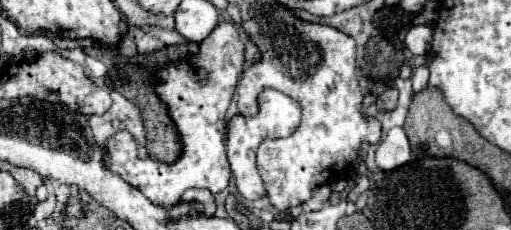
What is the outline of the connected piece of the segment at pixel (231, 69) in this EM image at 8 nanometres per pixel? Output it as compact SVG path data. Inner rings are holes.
M219 24L199 44L197 54L193 54L185 60L177 60L177 62L155 68L151 72L149 82L151 82L153 92L167 106L167 112L169 112L169 116L171 116L171 120L177 128L177 134L181 138L181 154L173 164L165 164L165 162L157 162L157 160L141 160L135 154L129 154L129 146L115 148L115 134L113 134L111 140L109 140L109 146L107 146L107 164L109 164L109 168L113 172L119 172L119 176L123 176L123 180L127 180L131 186L139 188L155 204L173 206L175 202L179 202L181 194L189 188L207 188L213 194L225 190L227 184L229 184L229 178L231 178L229 160L227 160L227 152L225 152L225 144L223 144L225 115L241 72L243 72L243 42L239 42L239 34L237 34L233 24Z

